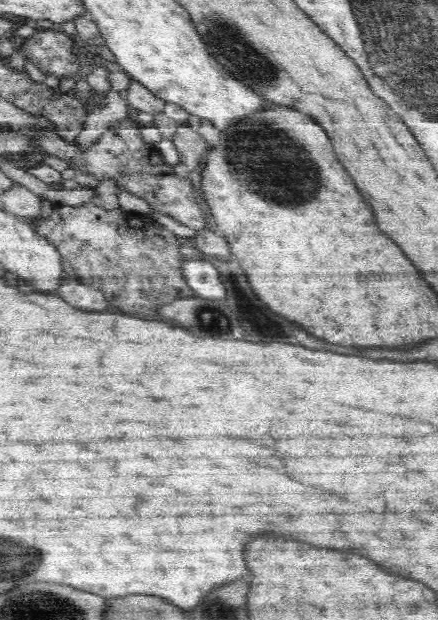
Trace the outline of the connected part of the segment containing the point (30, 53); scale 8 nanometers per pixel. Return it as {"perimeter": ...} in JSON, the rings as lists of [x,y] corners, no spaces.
{"perimeter":[[[38,28],[35,34],[27,38],[24,55],[34,61],[38,74],[43,75],[50,70],[60,78],[80,66],[71,61],[74,55],[70,52],[72,46],[75,44],[71,36],[64,31]]]}

